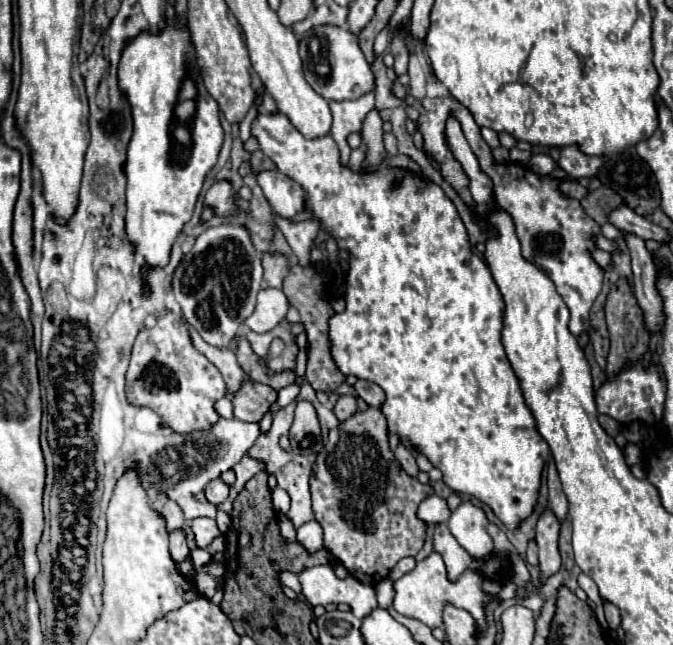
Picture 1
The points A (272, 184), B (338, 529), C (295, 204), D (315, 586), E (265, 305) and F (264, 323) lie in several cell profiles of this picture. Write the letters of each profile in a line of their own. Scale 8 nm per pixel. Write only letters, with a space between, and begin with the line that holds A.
A C
B
D
E F

